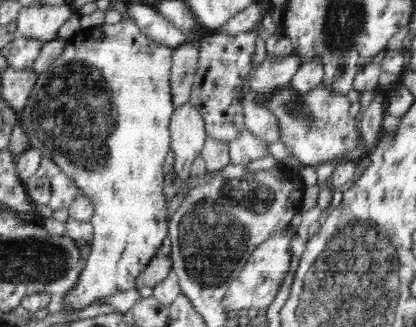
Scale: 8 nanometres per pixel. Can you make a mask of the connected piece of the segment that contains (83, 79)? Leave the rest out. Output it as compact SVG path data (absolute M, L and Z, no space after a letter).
M122 19L115 24L103 23L98 27L82 28L63 46L63 54L45 72L38 74L36 84L31 91L27 104L18 112L19 128L26 133L31 146L41 151L42 156L52 158L55 164L67 176L71 177L71 180L78 186L79 192L85 195L94 206L94 213L89 221L93 228L93 236L89 242L91 252L89 252L89 256L85 261L85 268L81 270L79 282L75 284L73 290L67 292L67 296L62 298L64 310L66 311L85 310L92 306L95 300L107 296L111 298L115 294L136 288L139 274L147 268L150 260L158 254L163 240L168 234L170 214L167 204L165 204L165 194L163 193L163 178L165 178L163 164L165 164L165 157L170 149L169 122L175 108L170 88L172 54L173 48L149 38L131 20Z

